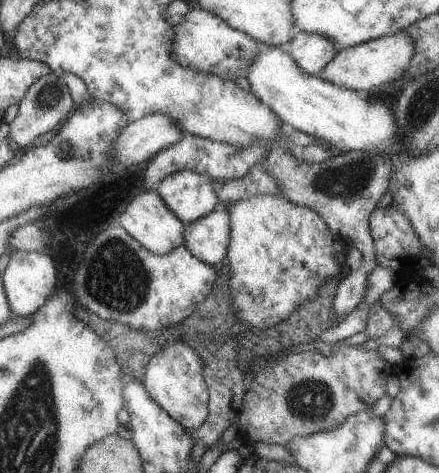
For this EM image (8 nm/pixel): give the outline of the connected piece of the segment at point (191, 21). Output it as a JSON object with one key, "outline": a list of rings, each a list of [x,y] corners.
{"outline":[[[191,6],[184,19],[174,25],[171,31],[171,55],[180,66],[213,74],[225,81],[235,81],[239,76],[246,77],[252,57],[260,52],[258,42],[253,38],[233,29],[219,16],[198,6]]]}

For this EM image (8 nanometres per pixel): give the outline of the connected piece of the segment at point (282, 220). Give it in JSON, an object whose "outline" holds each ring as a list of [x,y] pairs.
{"outline":[[[282,194],[278,195],[254,195],[247,199],[240,199],[238,202],[233,202],[227,209],[227,213],[230,219],[230,242],[228,245],[228,252],[226,253],[226,262],[229,264],[230,276],[230,296],[234,298],[232,301],[233,310],[236,311],[235,315],[240,318],[244,324],[248,324],[250,328],[258,328],[258,330],[264,330],[264,328],[272,328],[276,326],[278,322],[282,322],[284,318],[288,318],[297,306],[302,306],[308,298],[312,298],[314,295],[314,289],[320,286],[323,282],[326,282],[328,278],[338,276],[340,272],[340,262],[334,255],[336,254],[336,244],[334,244],[334,233],[328,228],[328,225],[324,222],[324,219],[312,208],[301,206],[290,202]]]}

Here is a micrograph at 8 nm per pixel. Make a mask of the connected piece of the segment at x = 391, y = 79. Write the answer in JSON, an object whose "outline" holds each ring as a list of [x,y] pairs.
{"outline":[[[407,28],[397,33],[384,35],[383,37],[356,45],[336,53],[336,56],[319,72],[322,80],[331,82],[350,90],[375,92],[386,83],[394,83],[400,78],[404,78],[405,70],[411,61],[412,55],[415,53],[415,42],[411,35],[407,34]]]}

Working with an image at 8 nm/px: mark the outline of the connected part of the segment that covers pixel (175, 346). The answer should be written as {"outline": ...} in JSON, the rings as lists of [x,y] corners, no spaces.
{"outline":[[[176,338],[150,358],[141,380],[149,397],[188,431],[197,429],[209,413],[210,394],[202,369],[198,353],[184,342],[184,338]]]}

